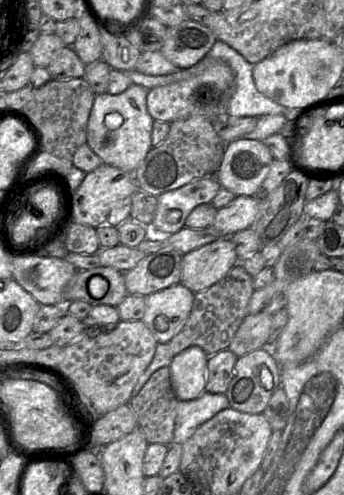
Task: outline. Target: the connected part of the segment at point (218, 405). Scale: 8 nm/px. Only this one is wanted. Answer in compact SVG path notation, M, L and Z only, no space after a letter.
M207 391L193 400L178 400L172 443L183 444L200 425L229 407L226 394Z

